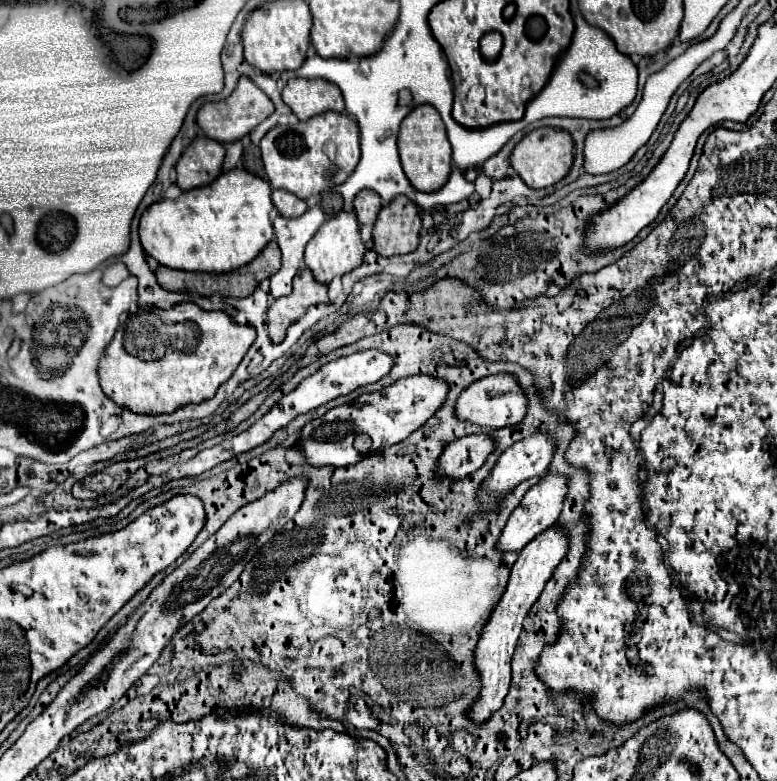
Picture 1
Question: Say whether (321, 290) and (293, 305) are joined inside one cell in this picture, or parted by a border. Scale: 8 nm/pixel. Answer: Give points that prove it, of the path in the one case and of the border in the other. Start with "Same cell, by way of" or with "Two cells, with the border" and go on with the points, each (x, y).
Same cell, by way of (308, 297)

